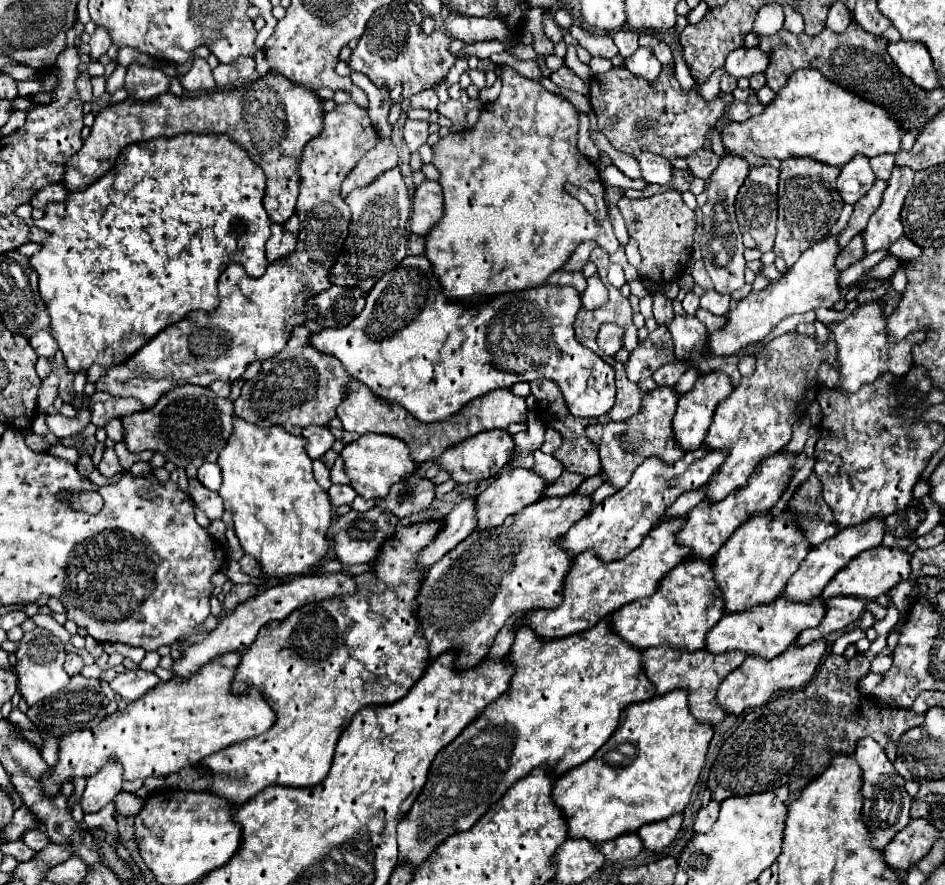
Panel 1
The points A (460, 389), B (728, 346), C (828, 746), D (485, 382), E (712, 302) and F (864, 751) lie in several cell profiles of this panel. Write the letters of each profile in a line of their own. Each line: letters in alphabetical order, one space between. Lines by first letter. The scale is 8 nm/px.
A D
B
C
E
F

